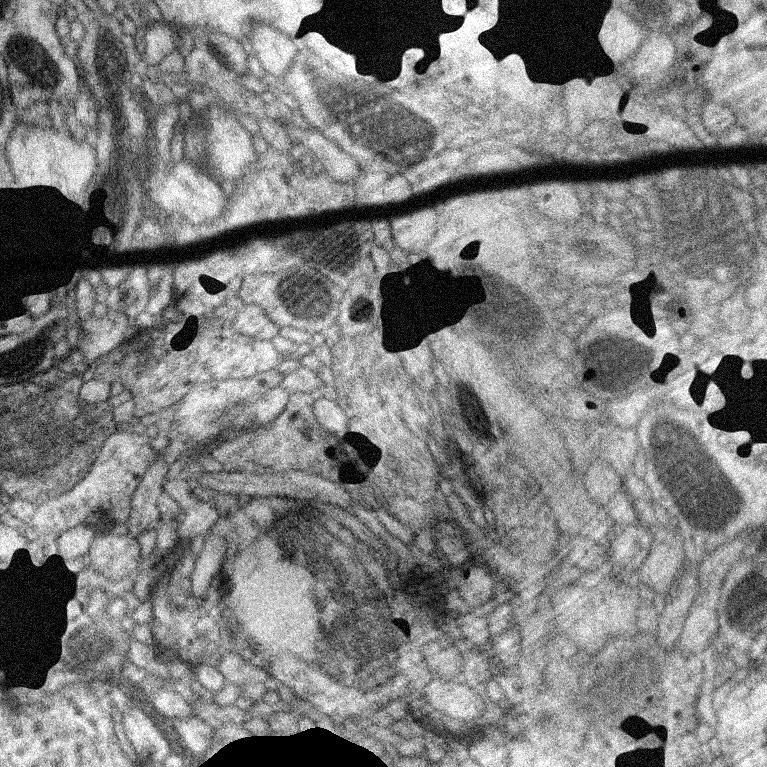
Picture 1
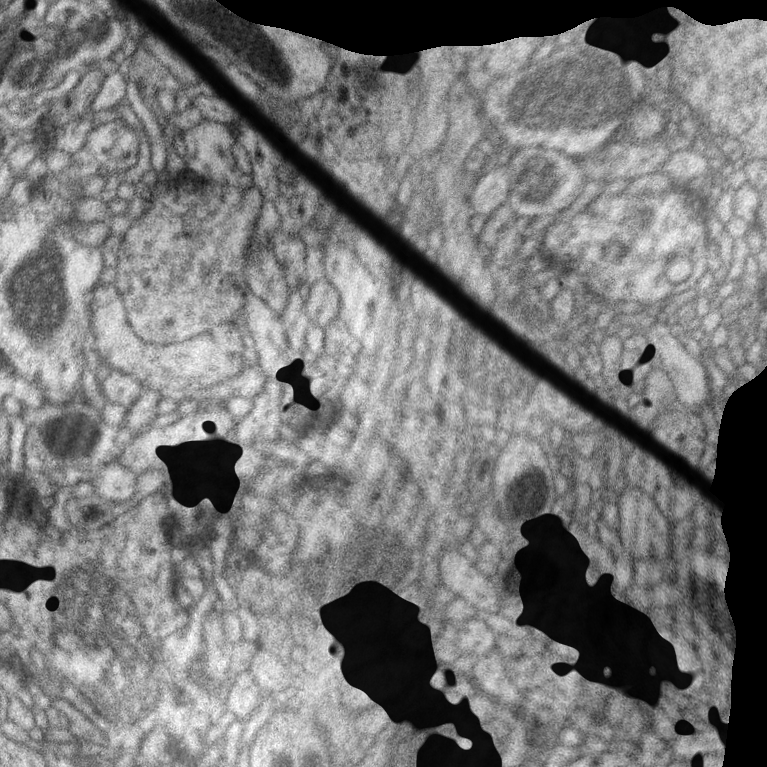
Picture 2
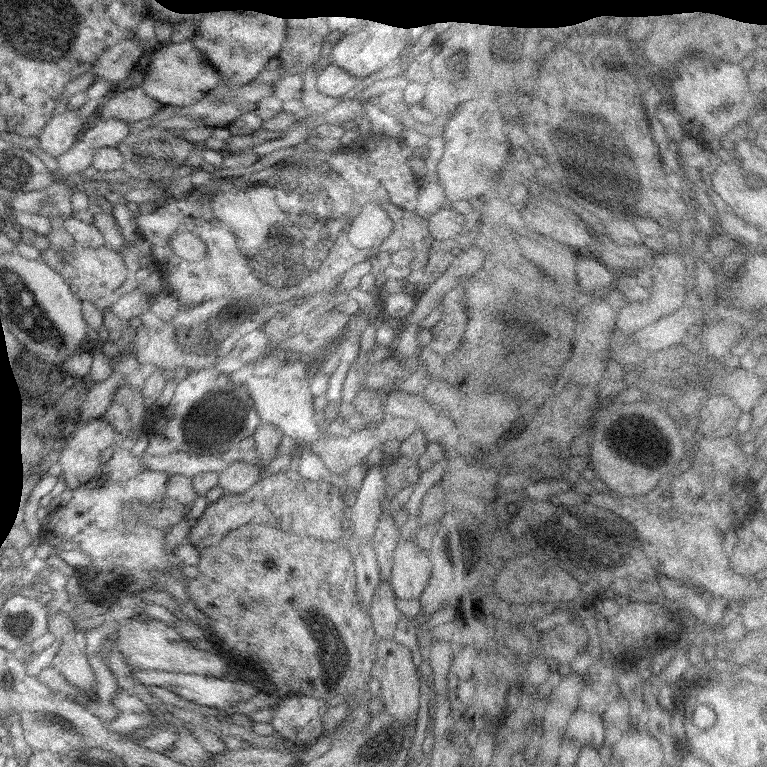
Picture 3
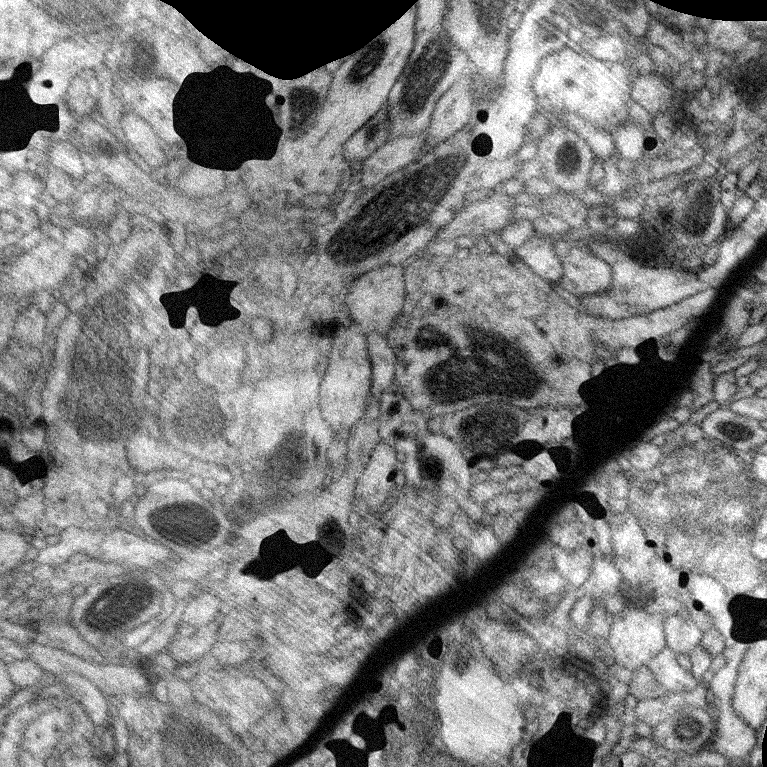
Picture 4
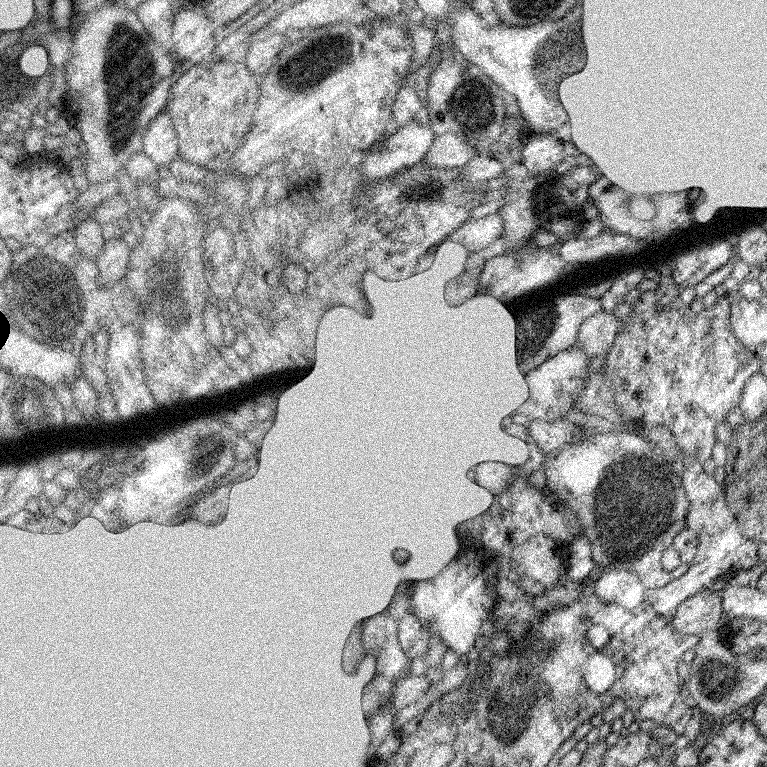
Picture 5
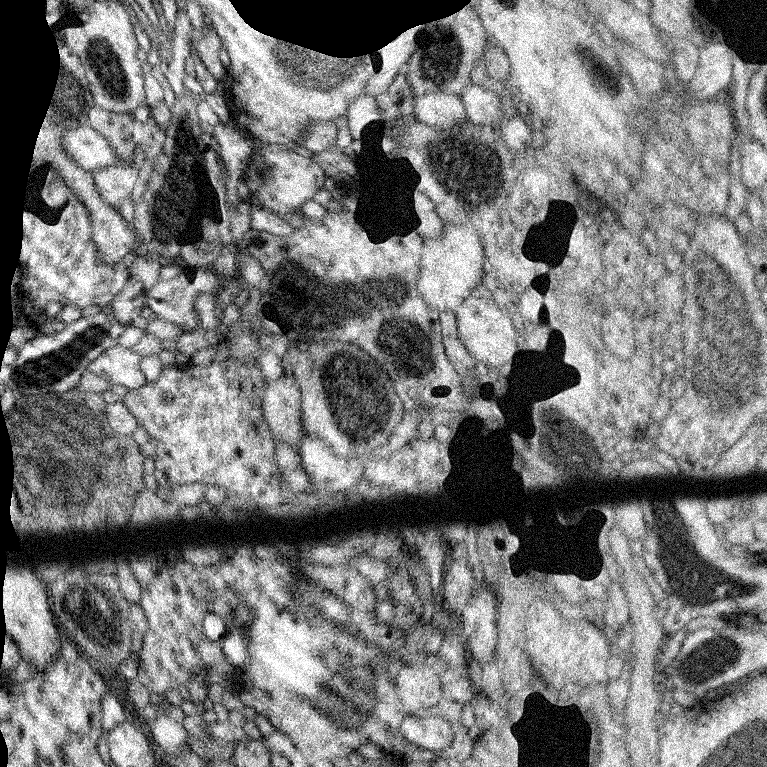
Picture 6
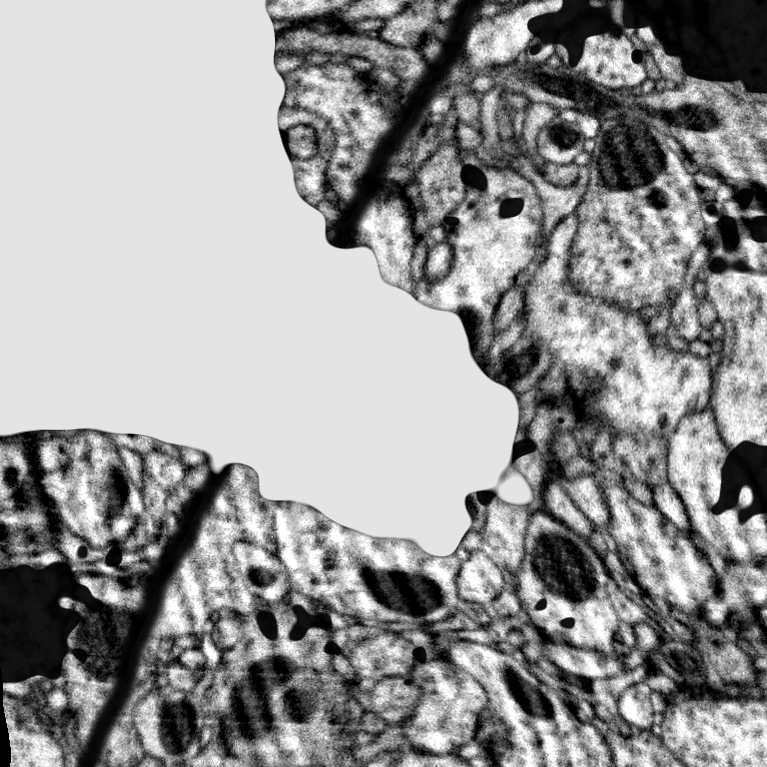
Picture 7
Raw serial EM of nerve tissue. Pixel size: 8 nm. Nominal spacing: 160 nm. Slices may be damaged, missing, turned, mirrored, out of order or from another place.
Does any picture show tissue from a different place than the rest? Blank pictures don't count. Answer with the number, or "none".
7

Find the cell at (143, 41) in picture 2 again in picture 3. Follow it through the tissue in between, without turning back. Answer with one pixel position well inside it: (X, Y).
(261, 761)

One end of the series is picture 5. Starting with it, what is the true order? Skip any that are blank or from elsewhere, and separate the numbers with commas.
5, 6, 1, 4, 3, 2

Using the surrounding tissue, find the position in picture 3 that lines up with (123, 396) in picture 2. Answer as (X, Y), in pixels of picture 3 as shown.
(244, 468)

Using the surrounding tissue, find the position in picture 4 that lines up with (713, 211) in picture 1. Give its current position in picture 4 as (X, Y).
(105, 345)

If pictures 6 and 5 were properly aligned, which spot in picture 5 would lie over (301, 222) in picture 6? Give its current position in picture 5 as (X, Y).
(619, 235)

